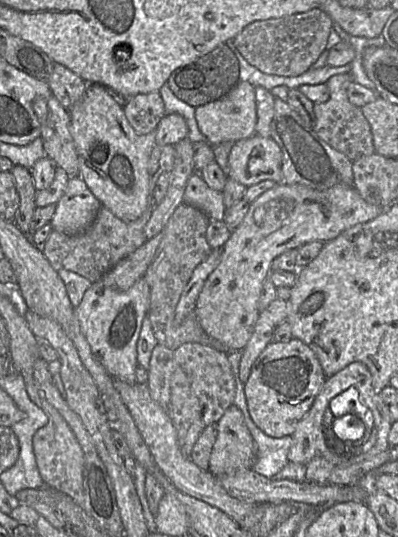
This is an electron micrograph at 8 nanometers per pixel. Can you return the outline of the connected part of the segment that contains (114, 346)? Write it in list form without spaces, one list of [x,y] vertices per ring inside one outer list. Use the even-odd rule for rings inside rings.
[[[143,277],[124,291],[108,288],[98,280],[86,290],[81,302],[75,307],[82,333],[114,380],[139,383],[135,377],[137,341],[149,301],[150,290]]]

